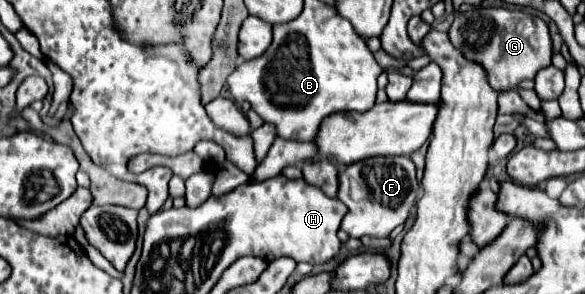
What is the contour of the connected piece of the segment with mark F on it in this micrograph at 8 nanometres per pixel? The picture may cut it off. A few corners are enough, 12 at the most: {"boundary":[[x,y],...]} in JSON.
{"boundary":[[409,156],[339,172],[341,228],[387,238],[409,218],[419,182]]}

